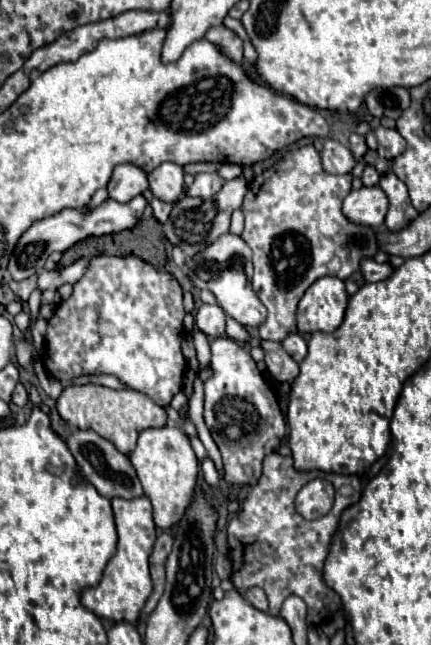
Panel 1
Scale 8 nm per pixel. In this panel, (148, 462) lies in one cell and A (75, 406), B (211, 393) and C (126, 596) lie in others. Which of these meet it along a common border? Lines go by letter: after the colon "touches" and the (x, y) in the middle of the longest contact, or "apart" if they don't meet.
A: touches (143, 430)
B: apart
C: touches (152, 512)

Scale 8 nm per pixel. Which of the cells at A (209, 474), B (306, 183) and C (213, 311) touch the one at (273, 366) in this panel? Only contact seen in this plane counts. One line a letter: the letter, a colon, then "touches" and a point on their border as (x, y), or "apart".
A: apart
B: touches (272, 340)
C: apart

